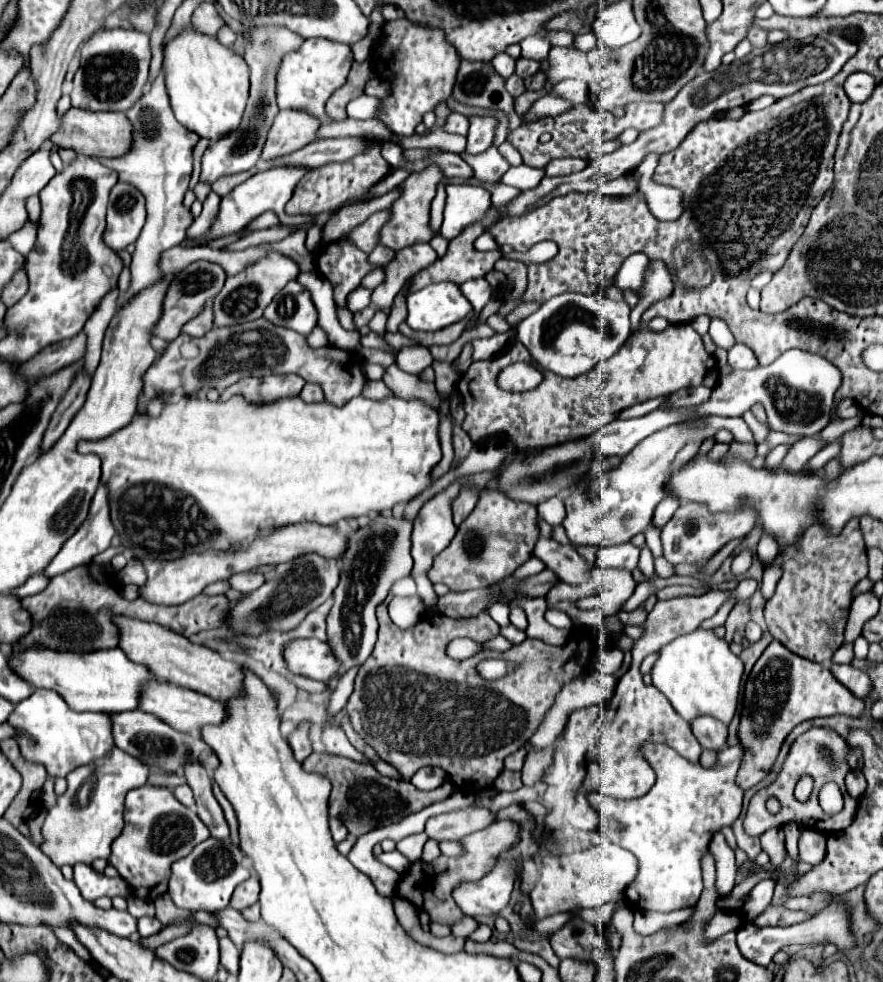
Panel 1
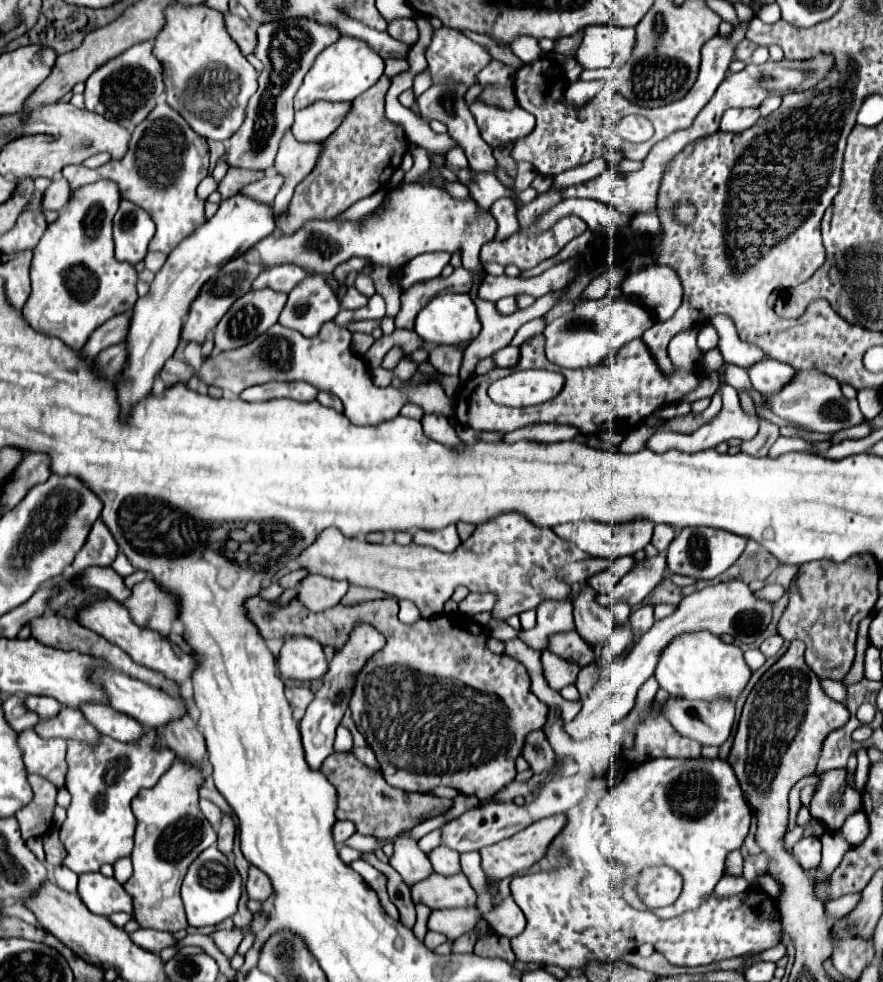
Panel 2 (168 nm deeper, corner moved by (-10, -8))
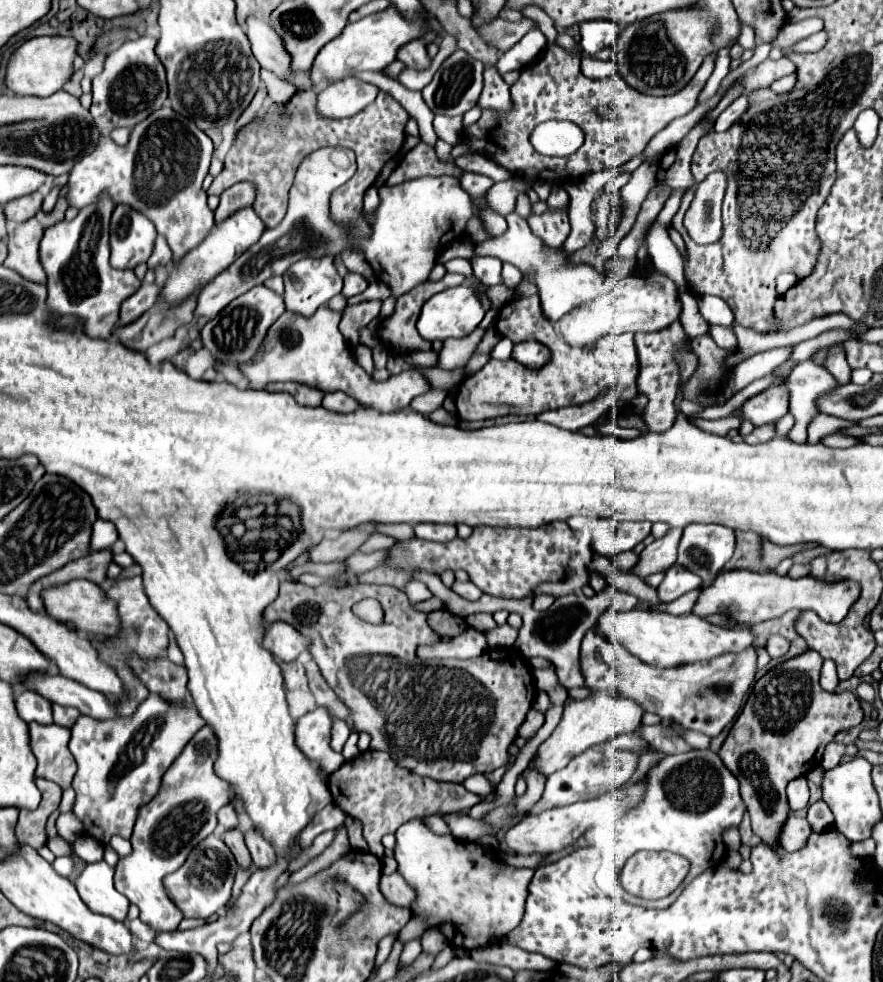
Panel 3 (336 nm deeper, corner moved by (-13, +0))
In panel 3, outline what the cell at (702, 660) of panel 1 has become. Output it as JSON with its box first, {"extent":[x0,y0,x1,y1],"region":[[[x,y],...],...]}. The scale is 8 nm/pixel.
{"extent":[594,610,754,666],"region":[[[606,610],[598,624],[594,626],[598,634],[608,638],[612,644],[618,644],[626,648],[632,656],[640,658],[642,662],[648,662],[650,666],[680,666],[688,662],[700,662],[708,658],[716,658],[718,654],[726,652],[740,652],[748,648],[754,642],[754,634],[750,626],[744,628],[722,628],[706,622],[704,618],[696,614],[684,614],[674,616],[668,612],[658,610]]]}

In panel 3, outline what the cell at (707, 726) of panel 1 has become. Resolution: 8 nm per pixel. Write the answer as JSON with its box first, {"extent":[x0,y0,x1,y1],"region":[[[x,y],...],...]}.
{"extent":[580,630,758,736],"region":[[[590,630],[580,646],[580,670],[590,690],[606,690],[618,698],[630,698],[642,706],[644,712],[658,714],[664,724],[676,722],[684,728],[704,732],[706,736],[718,736],[726,724],[730,724],[742,708],[744,694],[756,676],[758,646],[750,646],[742,652],[726,652],[718,658],[694,662],[676,668],[656,668],[632,658],[624,648],[604,642],[594,630]]]}

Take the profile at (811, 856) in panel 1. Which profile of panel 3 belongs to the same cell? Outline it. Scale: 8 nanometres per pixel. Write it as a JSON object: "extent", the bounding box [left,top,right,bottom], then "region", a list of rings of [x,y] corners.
{"extent":[778,814,812,850],"region":[[[790,814],[780,830],[778,846],[782,850],[798,850],[800,846],[804,846],[804,838],[808,838],[808,832],[812,832],[808,820]]]}

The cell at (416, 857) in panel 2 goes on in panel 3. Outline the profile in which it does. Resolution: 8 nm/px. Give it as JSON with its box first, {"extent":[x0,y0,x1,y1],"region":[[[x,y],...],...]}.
{"extent":[394,820,534,950],"region":[[[422,820],[398,828],[394,854],[398,874],[416,890],[412,916],[422,920],[428,930],[438,928],[450,946],[464,950],[490,946],[520,924],[534,868],[500,864],[500,854],[494,848],[460,842],[452,834],[434,834]]]}

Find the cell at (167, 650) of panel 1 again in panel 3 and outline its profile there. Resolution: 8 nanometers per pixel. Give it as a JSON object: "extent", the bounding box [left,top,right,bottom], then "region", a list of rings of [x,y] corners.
{"extent":[40,580,120,638],"region":[[[70,580],[66,584],[56,584],[40,592],[44,600],[44,610],[54,620],[72,626],[78,634],[90,634],[98,638],[114,636],[120,630],[120,620],[116,614],[116,604],[106,598],[102,586],[88,580]]]}

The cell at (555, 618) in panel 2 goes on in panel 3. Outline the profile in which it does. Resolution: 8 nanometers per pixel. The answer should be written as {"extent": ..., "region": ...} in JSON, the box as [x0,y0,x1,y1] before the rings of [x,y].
{"extent":[482,624,518,648],"region":[[[504,624],[504,626],[496,626],[492,630],[484,630],[482,634],[486,636],[490,648],[512,648],[518,632],[512,626]]]}

